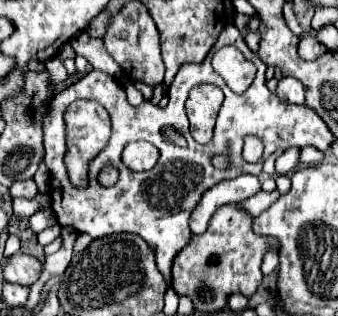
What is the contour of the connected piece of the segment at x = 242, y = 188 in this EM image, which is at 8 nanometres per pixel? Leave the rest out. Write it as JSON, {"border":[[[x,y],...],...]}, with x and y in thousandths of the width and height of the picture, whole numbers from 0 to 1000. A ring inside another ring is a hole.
{"border":[[[704,554],[698,566],[675,566],[621,592],[562,680],[568,737],[604,737],[621,687],[639,661],[675,642],[710,642],[769,604],[769,573],[751,554]]]}

